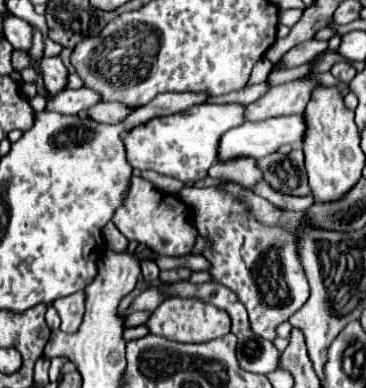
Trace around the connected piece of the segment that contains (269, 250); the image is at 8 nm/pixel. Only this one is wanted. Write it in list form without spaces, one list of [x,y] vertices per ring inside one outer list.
[[[181,188],[175,196],[189,206],[195,216],[195,226],[201,236],[213,242],[211,252],[203,256],[211,262],[211,276],[215,282],[233,290],[245,304],[255,334],[273,340],[277,324],[289,320],[309,298],[309,284],[297,264],[297,252],[293,240],[277,228],[261,228],[249,216],[245,204],[235,202],[229,194],[211,188]]]

